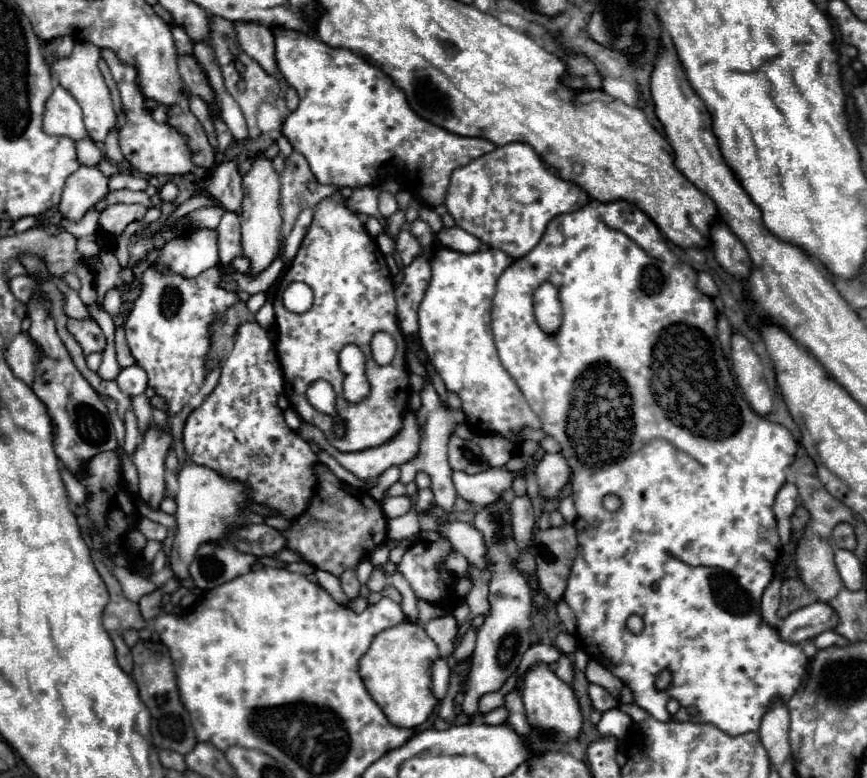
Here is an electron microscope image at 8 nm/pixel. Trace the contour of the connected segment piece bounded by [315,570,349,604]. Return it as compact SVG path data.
M317 570L315 576L317 576L317 582L333 596L333 600L337 600L339 604L347 604L347 602L349 602L347 596L345 596L345 592L343 592L343 588L341 588L341 582L339 582L337 576L333 576L333 574L327 572L327 570Z

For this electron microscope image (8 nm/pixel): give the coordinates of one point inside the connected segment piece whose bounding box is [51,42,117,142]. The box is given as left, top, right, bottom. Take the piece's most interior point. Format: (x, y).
(79, 74)

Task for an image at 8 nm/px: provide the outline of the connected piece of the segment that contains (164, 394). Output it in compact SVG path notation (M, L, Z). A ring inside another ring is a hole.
M277 258L255 276L235 270L225 272L223 264L205 270L199 278L183 278L169 268L159 272L155 266L143 272L141 294L125 320L127 346L137 366L147 372L149 386L165 400L169 416L179 414L203 386L207 376L205 362L211 350L211 324L221 320L225 312L239 302L239 292L267 292L283 266L283 260ZM221 282L235 282L239 292L221 288Z

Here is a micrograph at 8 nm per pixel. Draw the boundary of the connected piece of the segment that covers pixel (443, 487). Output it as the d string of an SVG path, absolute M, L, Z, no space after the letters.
M425 376L425 380L423 380L423 390L419 392L419 396L421 396L421 408L415 412L415 416L417 416L417 426L419 426L419 436L421 436L419 452L417 452L415 458L407 460L407 462L401 466L401 480L403 480L403 484L409 484L409 482L415 480L417 470L427 472L427 474L431 476L431 482L433 482L433 484L431 484L431 490L433 490L433 494L435 494L435 506L449 514L449 512L453 512L453 508L455 508L457 492L455 492L453 482L451 482L451 472L453 472L453 470L449 468L449 462L447 462L447 440L449 440L451 432L453 432L453 426L455 426L457 422L463 422L463 420L465 420L465 414L463 414L463 412L457 412L457 410L447 410L447 408L441 404L441 400L439 400L439 396L437 396L437 392L435 392L433 382L431 382L429 376Z

